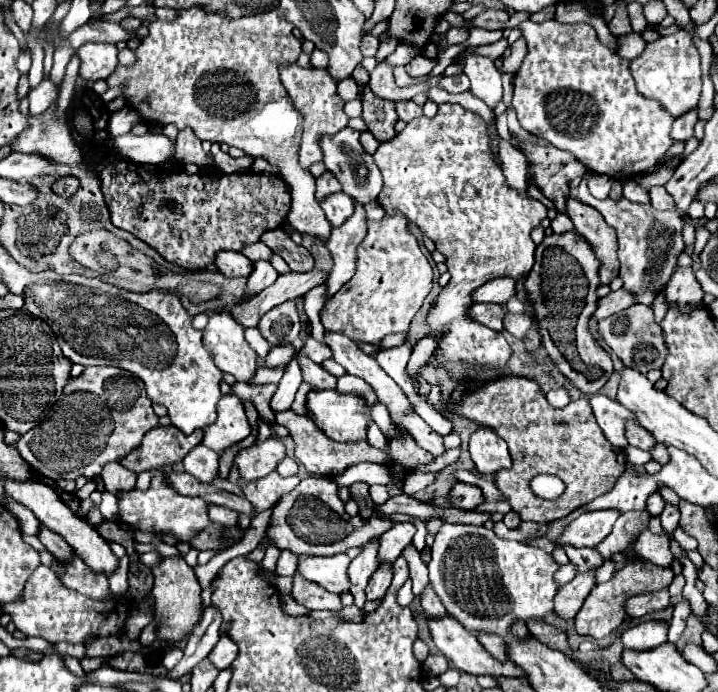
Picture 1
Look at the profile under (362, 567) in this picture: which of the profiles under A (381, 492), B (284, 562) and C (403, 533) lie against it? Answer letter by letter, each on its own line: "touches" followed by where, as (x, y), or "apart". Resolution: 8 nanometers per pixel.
A: apart
B: apart
C: touches (378, 551)

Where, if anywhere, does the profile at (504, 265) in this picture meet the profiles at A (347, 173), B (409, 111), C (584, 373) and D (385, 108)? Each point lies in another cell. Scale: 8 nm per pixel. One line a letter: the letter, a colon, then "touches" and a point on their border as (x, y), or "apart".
A: touches (381, 176)
B: touches (415, 118)
C: touches (534, 260)
D: touches (389, 139)

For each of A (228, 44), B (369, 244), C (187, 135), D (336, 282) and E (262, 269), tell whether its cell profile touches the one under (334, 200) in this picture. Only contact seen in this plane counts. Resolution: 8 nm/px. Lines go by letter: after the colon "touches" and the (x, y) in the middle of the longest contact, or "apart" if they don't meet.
A: touches (324, 214)
B: apart
C: apart
D: touches (347, 217)
E: apart

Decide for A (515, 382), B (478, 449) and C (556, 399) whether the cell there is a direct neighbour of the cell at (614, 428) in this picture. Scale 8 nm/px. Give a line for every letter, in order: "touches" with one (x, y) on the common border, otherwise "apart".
A: touches (600, 426)
B: apart
C: apart

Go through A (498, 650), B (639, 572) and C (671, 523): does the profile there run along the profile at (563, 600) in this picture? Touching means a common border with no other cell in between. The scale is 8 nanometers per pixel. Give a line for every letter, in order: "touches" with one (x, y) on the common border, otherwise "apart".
A: apart
B: touches (584, 602)
C: apart

